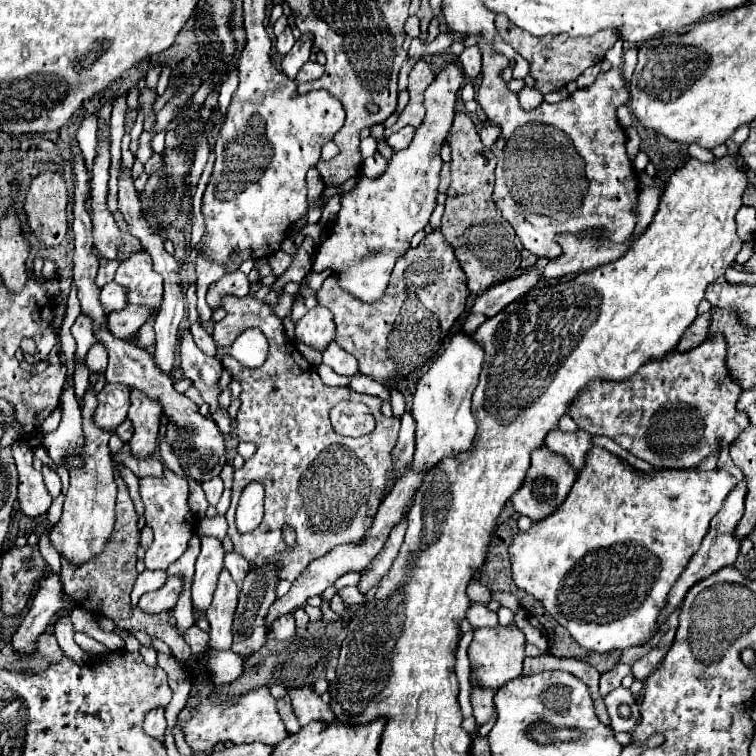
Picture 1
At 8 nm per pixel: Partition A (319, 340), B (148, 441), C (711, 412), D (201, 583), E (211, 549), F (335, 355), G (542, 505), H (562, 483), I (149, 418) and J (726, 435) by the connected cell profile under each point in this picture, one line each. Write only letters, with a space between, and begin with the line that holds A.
A
B I
C J
D E
F
G H

